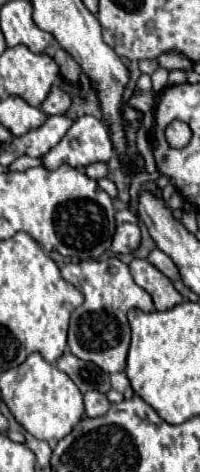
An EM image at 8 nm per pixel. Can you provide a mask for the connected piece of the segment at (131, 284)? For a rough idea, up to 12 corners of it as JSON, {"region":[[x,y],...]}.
{"region":[[118,258],[68,264],[62,277],[84,294],[68,346],[104,372],[122,372],[126,312],[152,312]]}

